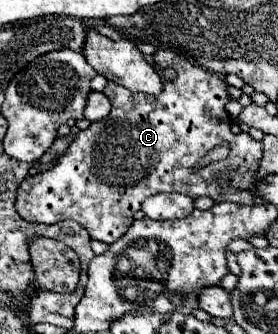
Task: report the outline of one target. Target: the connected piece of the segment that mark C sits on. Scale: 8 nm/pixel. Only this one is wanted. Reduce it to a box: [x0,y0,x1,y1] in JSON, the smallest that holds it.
[16,48,262,244]

